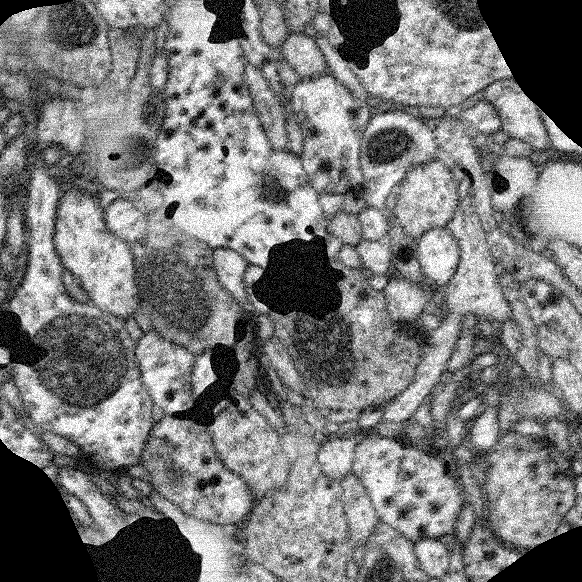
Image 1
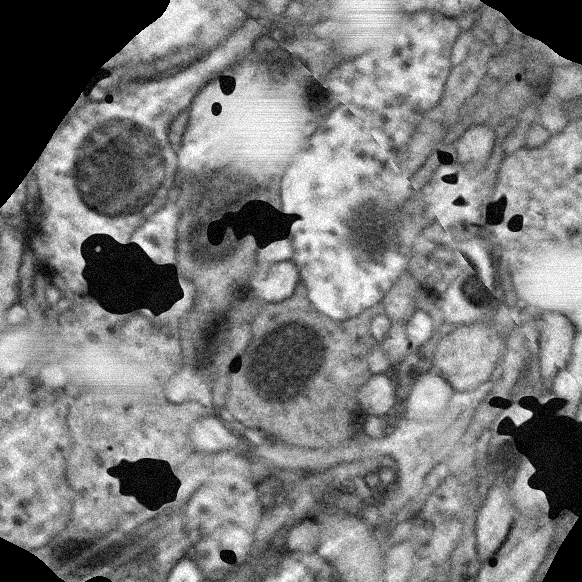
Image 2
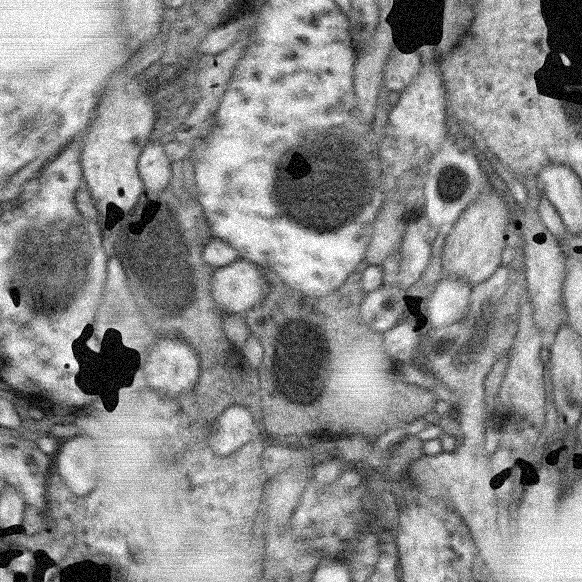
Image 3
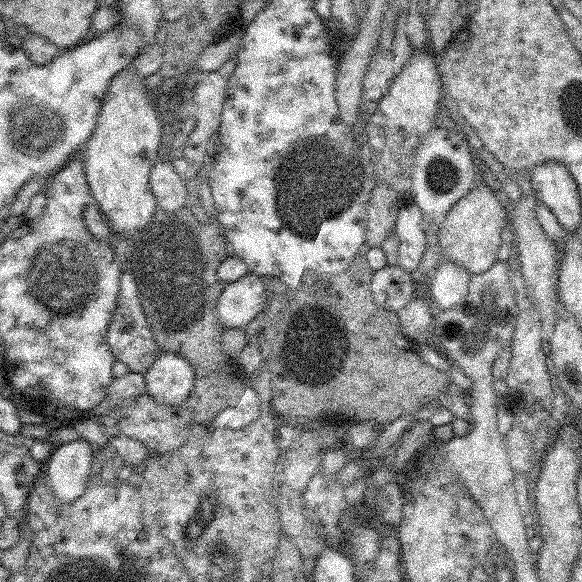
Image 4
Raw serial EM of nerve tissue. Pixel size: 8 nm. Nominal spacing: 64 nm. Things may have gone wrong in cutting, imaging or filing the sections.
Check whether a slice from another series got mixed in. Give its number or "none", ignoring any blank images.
none

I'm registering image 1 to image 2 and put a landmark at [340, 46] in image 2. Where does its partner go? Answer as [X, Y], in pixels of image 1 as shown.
[145, 98]

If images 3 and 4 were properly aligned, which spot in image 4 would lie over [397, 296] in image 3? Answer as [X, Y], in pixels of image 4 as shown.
[403, 277]

